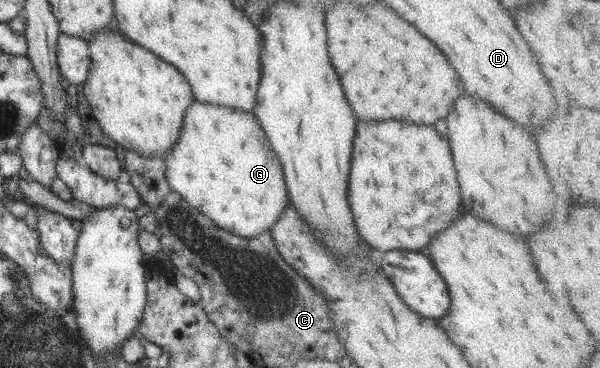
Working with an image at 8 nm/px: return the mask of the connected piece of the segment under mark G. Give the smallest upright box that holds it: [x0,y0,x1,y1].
[164,100,288,237]

